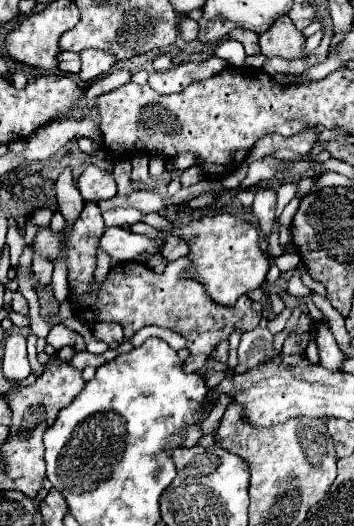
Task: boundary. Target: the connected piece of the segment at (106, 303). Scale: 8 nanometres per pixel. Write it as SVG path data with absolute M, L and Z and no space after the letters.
M86 203L82 215L74 223L68 235L52 233L48 227L40 229L34 239L34 251L46 255L50 261L56 259L60 249L68 257L68 283L72 285L72 309L80 321L98 323L98 321L118 321L124 327L124 337L130 339L144 325L160 325L178 331L188 339L188 351L192 355L210 353L222 339L240 327L242 331L252 331L262 315L250 307L250 299L242 295L234 307L224 307L212 301L202 283L192 277L184 277L184 271L192 265L192 259L180 257L166 265L164 273L154 273L152 269L136 263L122 261L114 269L110 269L106 281L96 287L92 283L92 275L96 269L96 241L104 231L104 221L96 203Z

